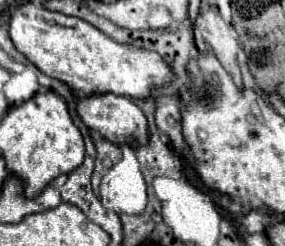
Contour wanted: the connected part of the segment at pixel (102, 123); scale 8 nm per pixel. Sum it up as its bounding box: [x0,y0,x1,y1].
[78,95,150,145]

